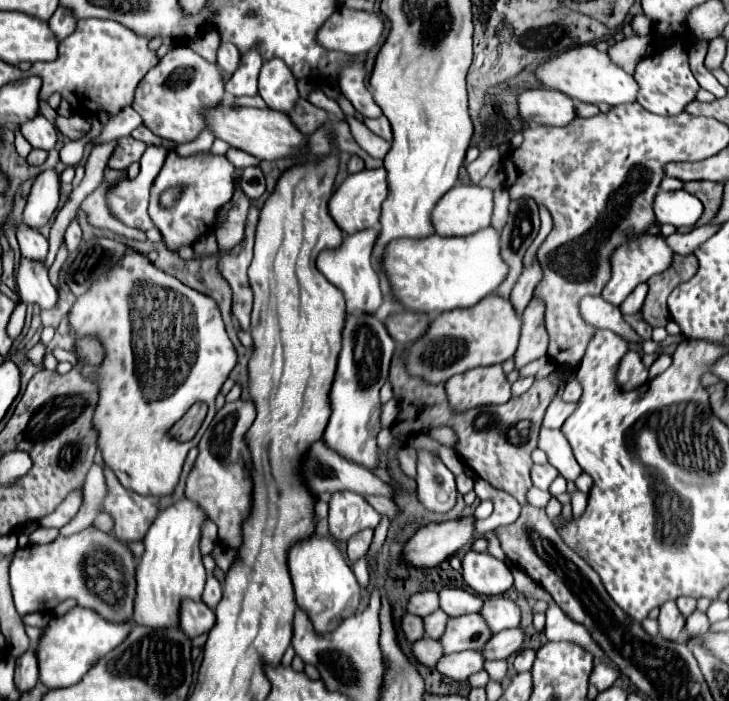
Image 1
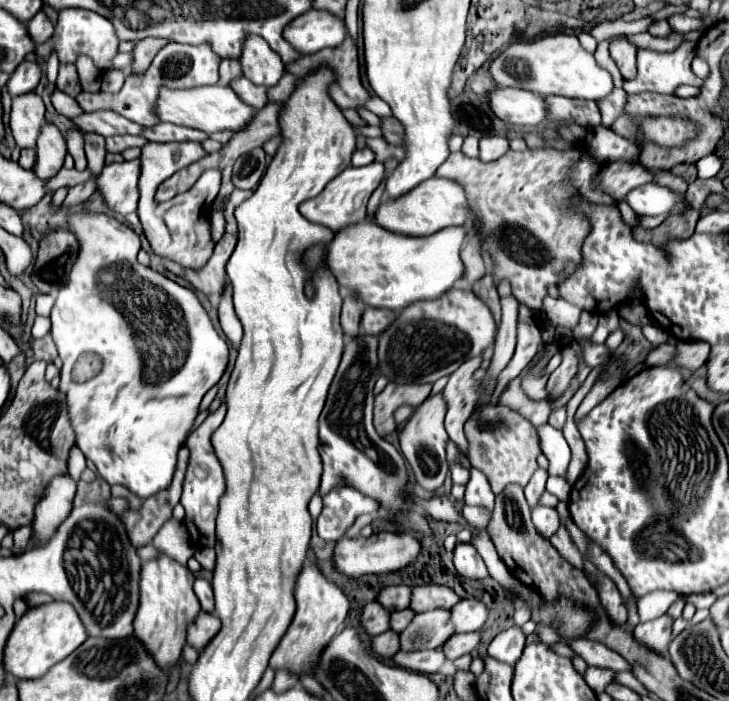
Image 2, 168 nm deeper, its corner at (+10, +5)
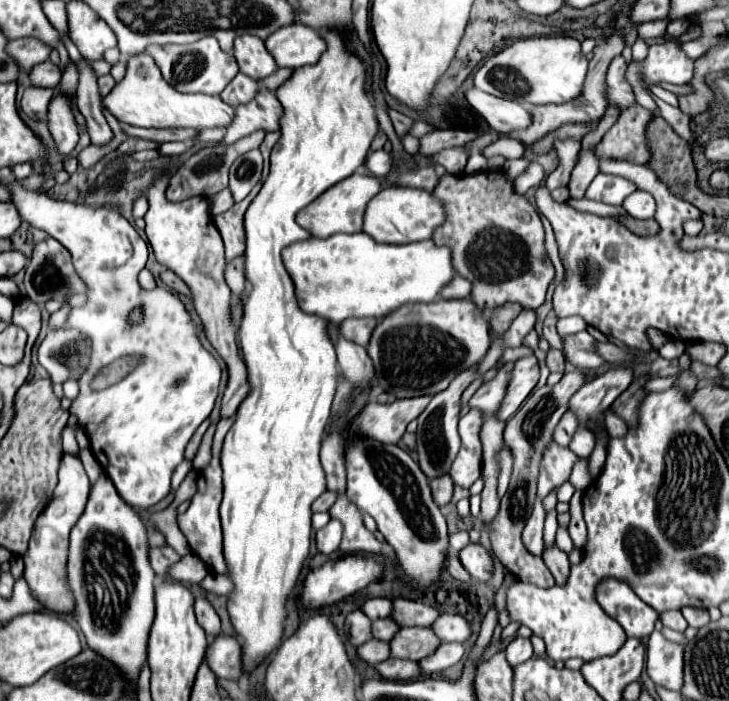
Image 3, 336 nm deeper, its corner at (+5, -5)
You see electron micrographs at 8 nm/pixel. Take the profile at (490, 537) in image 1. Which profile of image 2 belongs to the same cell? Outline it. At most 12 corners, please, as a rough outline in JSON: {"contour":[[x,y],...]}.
{"contour":[[468,468],[464,504],[492,512],[494,492],[478,468]]}

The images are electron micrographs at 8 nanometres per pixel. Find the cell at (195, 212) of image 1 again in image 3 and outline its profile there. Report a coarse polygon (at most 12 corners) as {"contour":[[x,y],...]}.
{"contour":[[149,188],[145,234],[225,360],[221,418],[247,398],[225,254],[203,196]]}

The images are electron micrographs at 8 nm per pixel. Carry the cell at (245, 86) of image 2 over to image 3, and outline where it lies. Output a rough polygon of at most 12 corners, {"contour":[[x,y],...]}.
{"contour":[[261,90],[235,108],[223,144],[255,130],[277,132],[283,108]]}

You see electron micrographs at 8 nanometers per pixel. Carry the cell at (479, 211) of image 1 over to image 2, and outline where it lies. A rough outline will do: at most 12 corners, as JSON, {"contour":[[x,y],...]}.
{"contour":[[438,176],[400,200],[384,200],[376,222],[428,236],[464,226],[464,188]]}

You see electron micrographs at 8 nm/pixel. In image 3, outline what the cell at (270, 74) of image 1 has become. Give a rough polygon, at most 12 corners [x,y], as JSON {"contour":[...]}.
{"contour":[[243,34],[233,42],[239,70],[253,80],[277,70],[261,38]]}

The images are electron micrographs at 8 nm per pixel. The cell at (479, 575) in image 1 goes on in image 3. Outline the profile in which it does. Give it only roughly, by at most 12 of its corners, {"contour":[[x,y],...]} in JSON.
{"contour":[[481,544],[459,552],[463,568],[477,582],[493,576],[493,558]]}

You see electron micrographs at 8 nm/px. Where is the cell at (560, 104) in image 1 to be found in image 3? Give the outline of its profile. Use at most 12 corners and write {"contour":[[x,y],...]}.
{"contour":[[477,88],[467,102],[497,132],[531,124],[525,106]]}

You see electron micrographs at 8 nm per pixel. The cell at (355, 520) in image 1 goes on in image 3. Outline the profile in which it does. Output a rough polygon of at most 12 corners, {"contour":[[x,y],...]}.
{"contour":[[331,520],[315,532],[315,546],[321,554],[339,548],[343,526]]}

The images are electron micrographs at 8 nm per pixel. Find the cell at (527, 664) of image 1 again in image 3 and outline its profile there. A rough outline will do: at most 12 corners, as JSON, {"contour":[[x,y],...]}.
{"contour":[[515,636],[505,648],[507,662],[517,666],[533,656],[529,638]]}

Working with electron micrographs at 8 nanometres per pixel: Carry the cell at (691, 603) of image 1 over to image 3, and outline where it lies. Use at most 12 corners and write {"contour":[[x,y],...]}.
{"contour":[[679,610],[663,612],[661,622],[685,632],[687,622]]}

